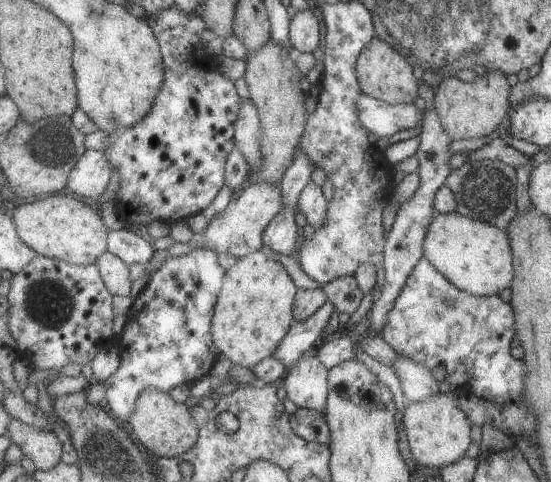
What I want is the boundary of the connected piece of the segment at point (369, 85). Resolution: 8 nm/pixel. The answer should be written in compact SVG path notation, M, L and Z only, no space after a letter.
M377 35L361 52L356 68L362 90L368 96L388 104L414 103L415 97L418 96L418 83L415 83L415 77L405 57L399 51L391 49L391 46Z

